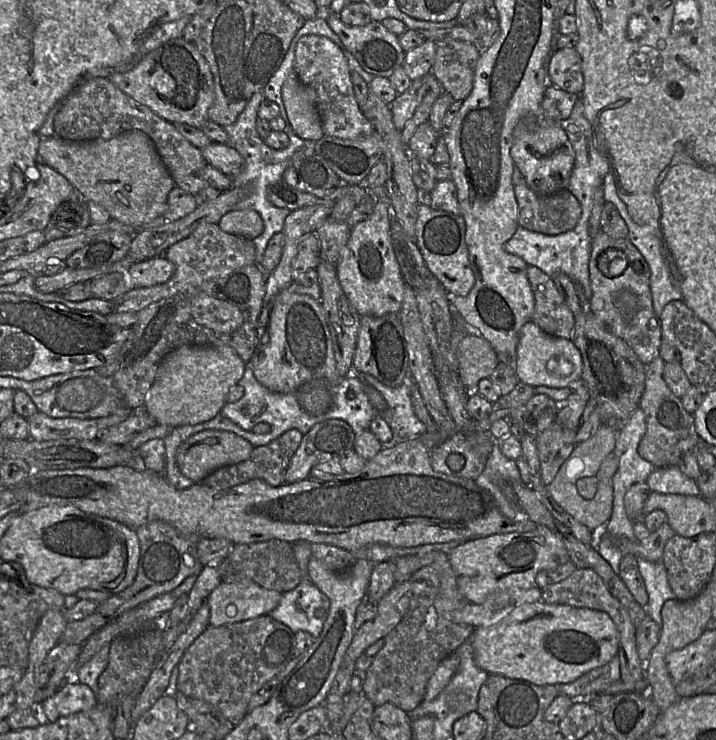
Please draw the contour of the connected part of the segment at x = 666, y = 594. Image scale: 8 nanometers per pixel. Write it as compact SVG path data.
M638 559L638 568L648 593L646 612L661 629L662 606L667 600L676 598L669 585L666 568L662 562L651 562L645 559Z

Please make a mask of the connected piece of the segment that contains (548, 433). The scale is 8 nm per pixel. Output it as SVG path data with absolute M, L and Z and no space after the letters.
M553 422L536 434L540 459L540 476L545 485L550 484L563 463L577 445L577 429L566 429Z

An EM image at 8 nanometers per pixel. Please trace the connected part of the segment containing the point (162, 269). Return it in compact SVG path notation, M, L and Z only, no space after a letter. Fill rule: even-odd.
M159 255L131 264L126 270L134 288L150 287L168 281L175 272L175 264Z

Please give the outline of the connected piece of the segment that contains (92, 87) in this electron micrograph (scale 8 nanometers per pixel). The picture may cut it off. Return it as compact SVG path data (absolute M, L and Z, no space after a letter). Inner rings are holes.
M108 78L81 81L64 99L53 121L55 135L69 141L110 139L122 132L138 129L154 142L164 165L174 180L187 175L198 175L208 165L201 149L191 144L174 125L158 116L147 106L125 94Z

